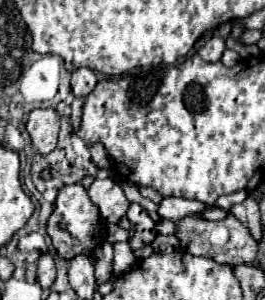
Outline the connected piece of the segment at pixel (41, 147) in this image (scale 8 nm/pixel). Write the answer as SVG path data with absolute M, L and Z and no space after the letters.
M33 109L27 121L27 133L31 135L31 143L39 153L49 153L57 145L59 133L59 115L55 109Z

